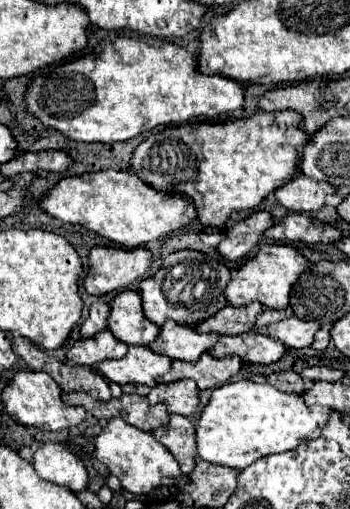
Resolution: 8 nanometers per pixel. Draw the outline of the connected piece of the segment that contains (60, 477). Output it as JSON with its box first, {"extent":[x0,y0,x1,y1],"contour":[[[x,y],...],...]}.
{"extent":[33,444,87,492],"contour":[[[43,444],[33,458],[35,472],[53,484],[65,486],[73,492],[87,490],[87,468],[83,460],[63,444]]]}

